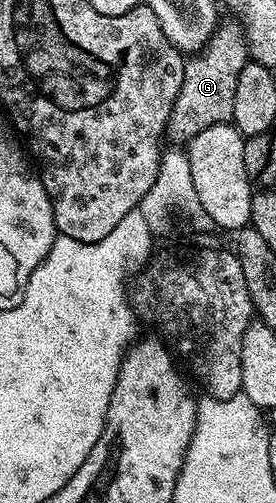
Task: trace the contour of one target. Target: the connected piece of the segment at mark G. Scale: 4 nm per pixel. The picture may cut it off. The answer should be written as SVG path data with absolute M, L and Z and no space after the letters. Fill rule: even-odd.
M222 19L200 52L185 60L183 82L169 115L167 136L188 142L212 124L232 121L237 75L251 60L244 27L236 19Z

